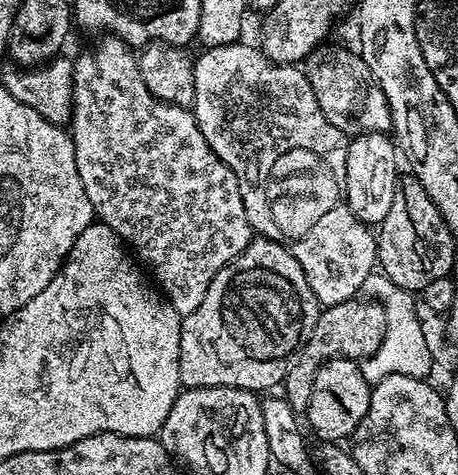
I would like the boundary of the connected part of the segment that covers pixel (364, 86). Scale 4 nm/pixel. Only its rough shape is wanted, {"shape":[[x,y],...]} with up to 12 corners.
{"shape":[[314,49],[304,71],[347,136],[387,133],[388,100],[357,53]]}

